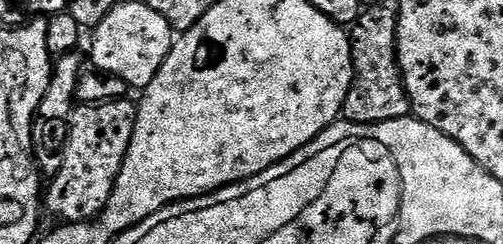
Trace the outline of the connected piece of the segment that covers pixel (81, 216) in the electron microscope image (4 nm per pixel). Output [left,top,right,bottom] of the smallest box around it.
[44,98,138,223]

